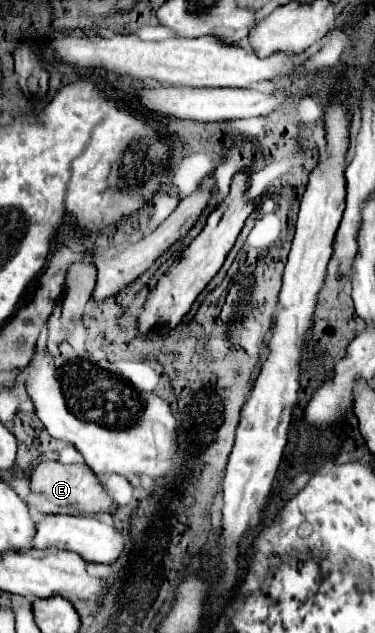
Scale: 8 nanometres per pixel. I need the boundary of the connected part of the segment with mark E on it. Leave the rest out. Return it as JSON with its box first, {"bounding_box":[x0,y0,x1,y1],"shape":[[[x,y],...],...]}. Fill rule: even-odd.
{"bounding_box":[29,461,115,515],"shape":[[[43,461],[35,465],[29,473],[29,503],[47,515],[93,515],[93,513],[113,513],[115,501],[103,491],[101,483],[95,479],[87,465],[63,465],[57,461]]]}

